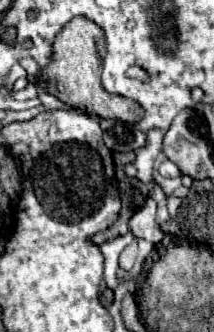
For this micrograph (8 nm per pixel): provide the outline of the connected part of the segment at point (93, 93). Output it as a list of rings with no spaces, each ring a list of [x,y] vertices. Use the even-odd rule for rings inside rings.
[[[84,16],[72,18],[58,34],[52,46],[50,64],[41,72],[40,76],[46,82],[46,91],[53,93],[58,100],[62,100],[66,106],[76,108],[86,114],[96,114],[100,118],[116,118],[128,124],[136,124],[142,120],[144,110],[138,106],[138,102],[110,94],[100,84],[100,72],[102,72],[102,58],[98,54],[96,44],[104,40],[104,30],[94,24],[92,20]]]

